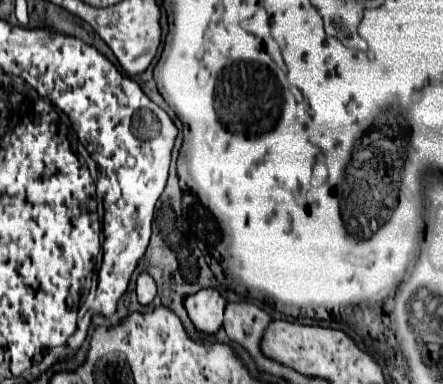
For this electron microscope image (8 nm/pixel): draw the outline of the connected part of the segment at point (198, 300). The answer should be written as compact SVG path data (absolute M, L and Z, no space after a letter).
M201 289L199 293L187 297L185 309L197 333L213 335L223 323L225 299L215 289Z

